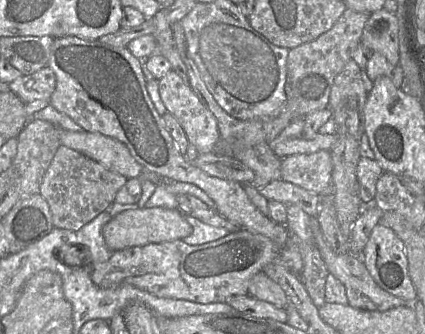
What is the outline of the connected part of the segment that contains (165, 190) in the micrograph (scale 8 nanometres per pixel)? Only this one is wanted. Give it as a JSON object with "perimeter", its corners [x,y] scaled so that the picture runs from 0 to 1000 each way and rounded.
{"perimeter":[[[381,539],[369,554],[367,569],[346,602],[341,623],[381,620],[398,629],[421,629],[416,587],[426,581],[452,584],[489,620],[508,626],[504,602],[466,557],[449,548],[391,539]]]}

